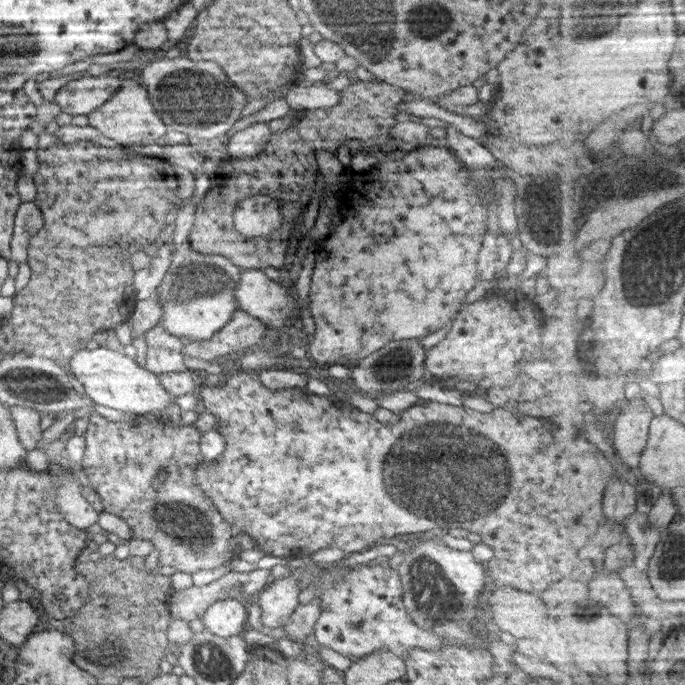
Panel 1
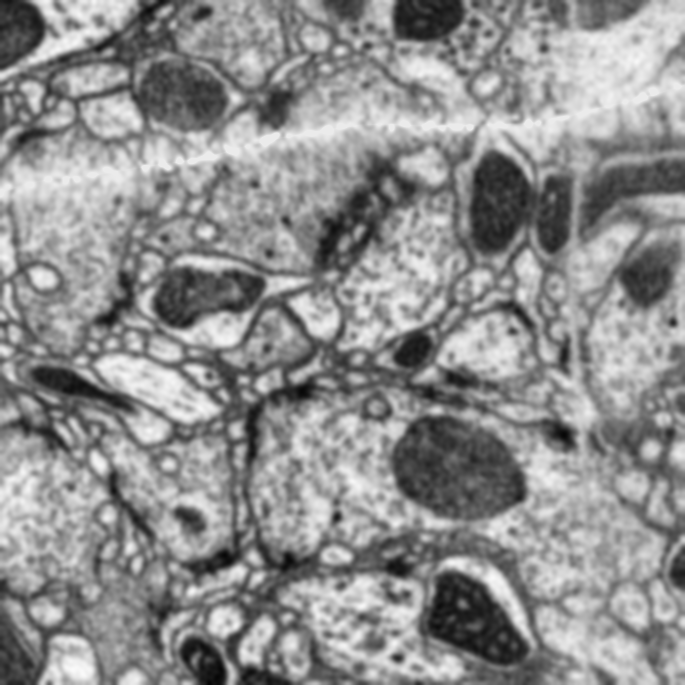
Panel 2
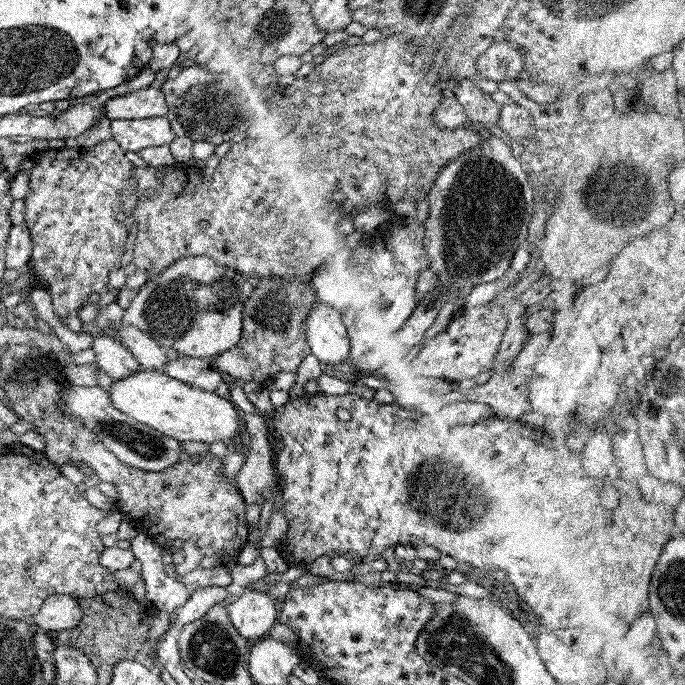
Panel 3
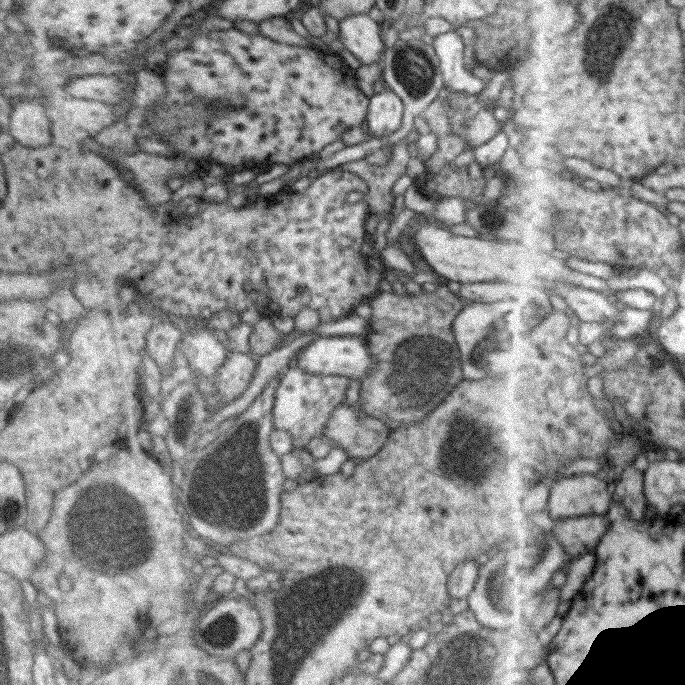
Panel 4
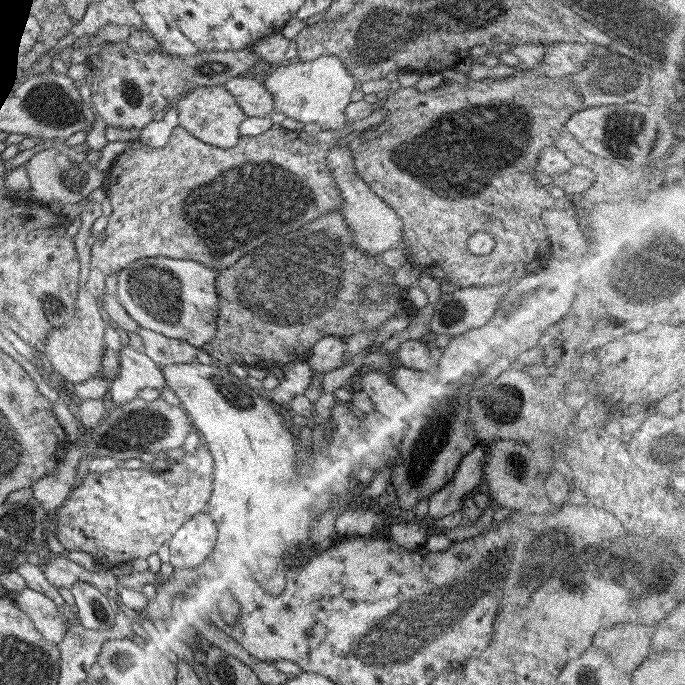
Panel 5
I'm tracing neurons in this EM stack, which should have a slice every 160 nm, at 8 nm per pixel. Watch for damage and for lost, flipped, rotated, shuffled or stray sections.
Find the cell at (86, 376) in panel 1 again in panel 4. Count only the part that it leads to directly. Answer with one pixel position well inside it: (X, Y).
(468, 259)

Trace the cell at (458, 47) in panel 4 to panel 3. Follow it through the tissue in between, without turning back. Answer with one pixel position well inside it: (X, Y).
(201, 600)

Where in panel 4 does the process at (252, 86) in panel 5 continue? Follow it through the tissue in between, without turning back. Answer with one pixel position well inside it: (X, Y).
(575, 535)

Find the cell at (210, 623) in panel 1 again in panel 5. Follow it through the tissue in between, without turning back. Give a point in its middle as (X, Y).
(195, 539)

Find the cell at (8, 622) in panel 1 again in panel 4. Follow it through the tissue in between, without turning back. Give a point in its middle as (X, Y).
(559, 18)

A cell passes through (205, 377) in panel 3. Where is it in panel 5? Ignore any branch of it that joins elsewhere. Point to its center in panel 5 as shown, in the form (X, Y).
(160, 350)

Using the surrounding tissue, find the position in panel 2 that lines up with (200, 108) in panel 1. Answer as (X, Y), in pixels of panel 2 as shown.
(181, 103)

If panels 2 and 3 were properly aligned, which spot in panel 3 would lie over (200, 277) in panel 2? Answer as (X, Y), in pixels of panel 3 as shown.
(192, 271)

